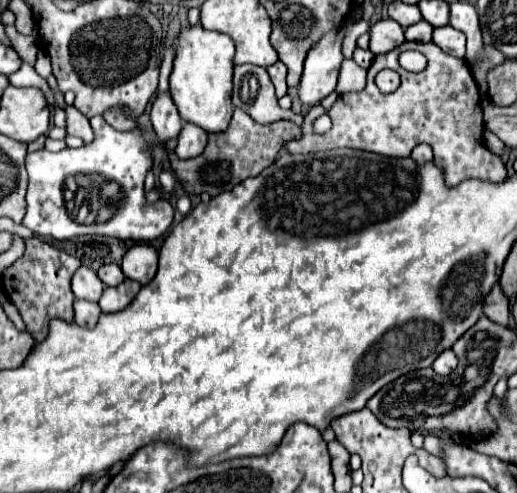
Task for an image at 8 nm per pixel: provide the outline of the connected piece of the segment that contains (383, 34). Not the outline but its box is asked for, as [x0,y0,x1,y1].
[369,20,405,56]

